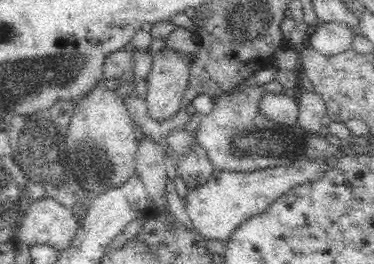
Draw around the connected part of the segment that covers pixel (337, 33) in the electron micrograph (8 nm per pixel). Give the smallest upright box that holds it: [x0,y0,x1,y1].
[305,21,356,55]

